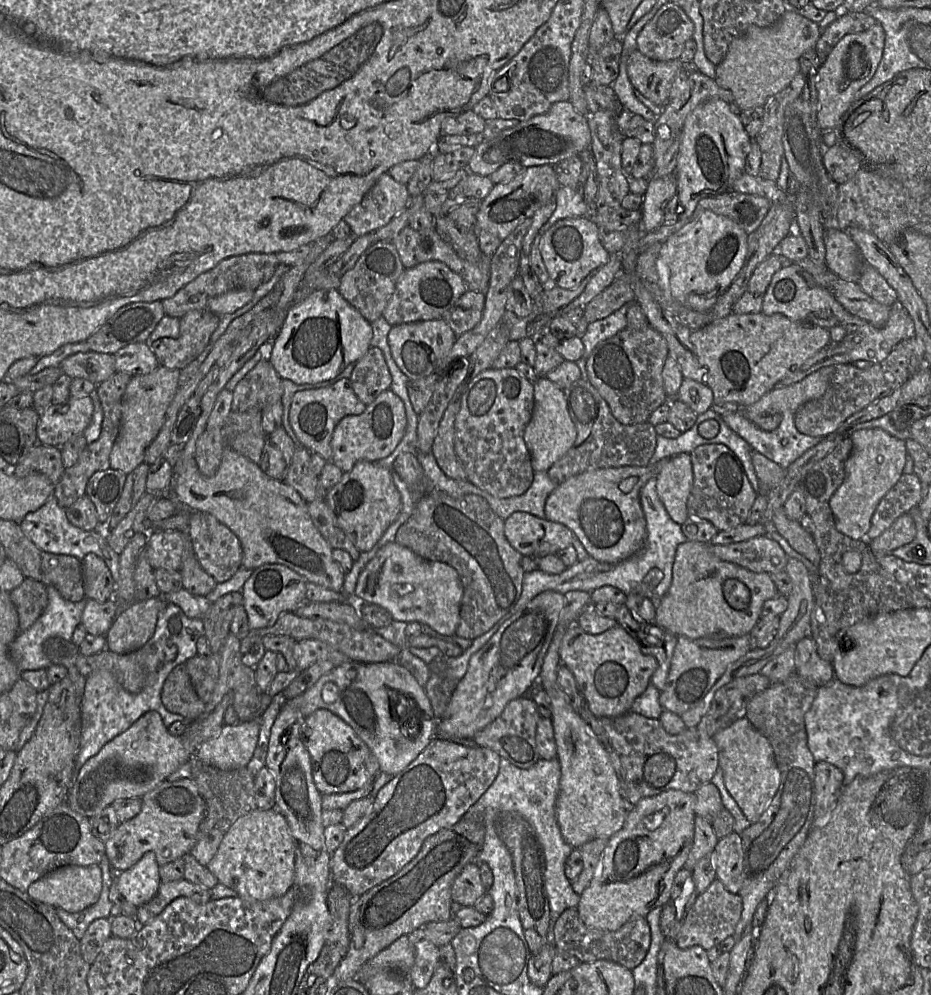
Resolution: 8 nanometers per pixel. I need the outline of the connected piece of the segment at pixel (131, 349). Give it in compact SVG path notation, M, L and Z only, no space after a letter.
M146 342L129 344L114 354L116 372L131 376L145 375L153 372L158 366L158 360Z

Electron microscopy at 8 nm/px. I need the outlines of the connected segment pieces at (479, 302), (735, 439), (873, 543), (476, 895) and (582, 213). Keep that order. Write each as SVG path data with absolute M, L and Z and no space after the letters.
M466 290L442 318L448 323L457 338L480 322L484 305L484 293Z
M713 415L706 420L716 420L720 424L718 427L718 434L713 438L707 438L707 443L724 444L730 448L741 460L753 489L757 494L760 493L761 483L752 463L752 447L735 433L720 415Z
M905 513L899 516L878 538L868 541L868 546L874 556L882 556L910 543L915 535L914 520L909 513Z
M478 862L467 864L452 886L452 899L462 906L474 906L489 890L482 882Z
M560 186L555 193L555 203L556 207L553 214L540 228L538 234L543 235L559 220L587 217L590 213L590 206L585 202L581 189Z

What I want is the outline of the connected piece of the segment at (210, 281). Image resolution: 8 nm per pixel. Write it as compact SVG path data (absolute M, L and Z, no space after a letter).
M248 253L220 261L214 268L200 274L182 287L173 297L162 301L165 313L170 317L183 317L191 310L207 308L209 299L232 290L256 290L273 276L279 261L274 253Z

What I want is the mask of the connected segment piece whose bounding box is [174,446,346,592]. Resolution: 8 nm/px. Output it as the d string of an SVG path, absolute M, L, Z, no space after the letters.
M226 446L223 450L221 464L213 476L205 476L199 471L195 457L186 460L182 473L176 478L174 494L184 507L213 515L238 537L242 547L241 566L244 568L255 570L264 564L282 564L303 576L308 582L342 591L346 572L334 560L333 548L315 527L308 513L308 503L284 480L267 475L259 464L231 447Z

